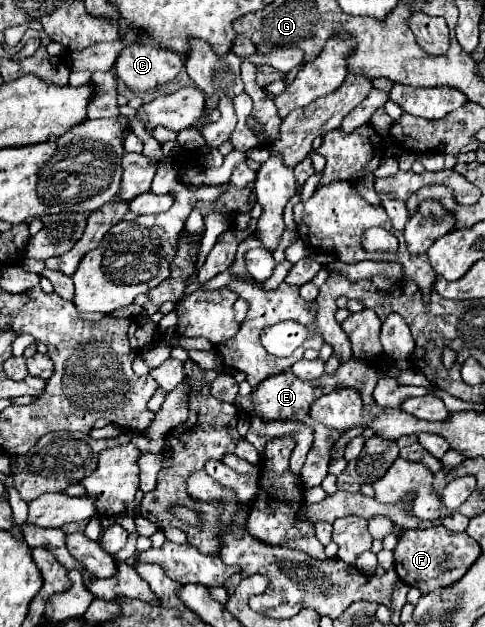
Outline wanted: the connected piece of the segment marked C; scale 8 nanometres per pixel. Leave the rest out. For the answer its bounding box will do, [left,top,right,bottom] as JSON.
[116,45,182,93]

